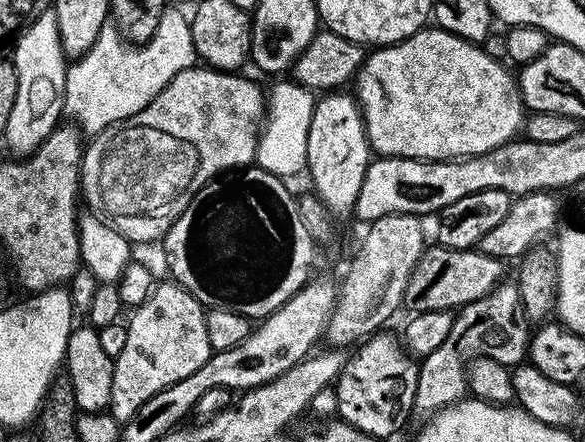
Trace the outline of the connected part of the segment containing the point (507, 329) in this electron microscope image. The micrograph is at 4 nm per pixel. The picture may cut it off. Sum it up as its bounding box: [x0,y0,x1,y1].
[415,280,531,416]

